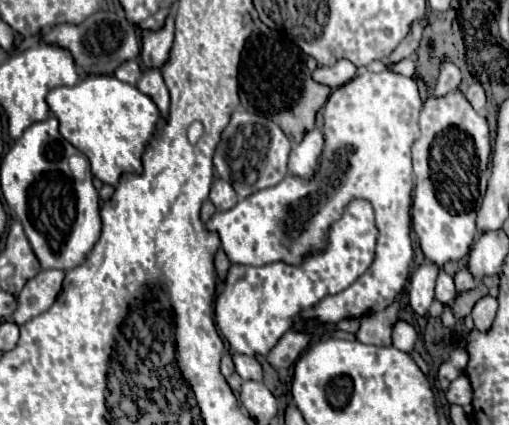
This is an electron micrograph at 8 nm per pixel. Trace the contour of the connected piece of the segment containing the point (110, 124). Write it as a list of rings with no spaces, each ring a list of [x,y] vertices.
[[[89,75],[73,87],[51,89],[47,105],[59,119],[63,139],[87,155],[93,175],[103,183],[117,185],[123,173],[143,173],[141,155],[157,131],[159,109],[135,85],[123,83],[115,75]]]

